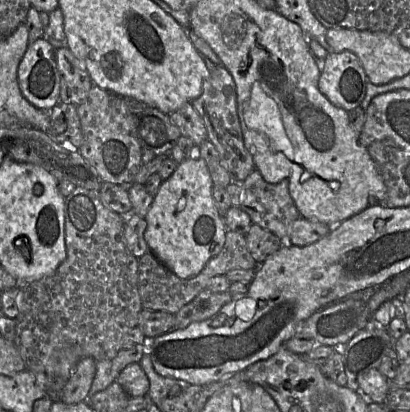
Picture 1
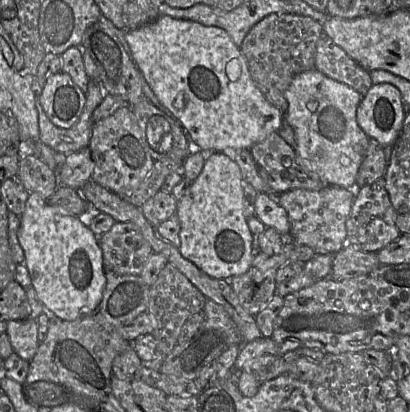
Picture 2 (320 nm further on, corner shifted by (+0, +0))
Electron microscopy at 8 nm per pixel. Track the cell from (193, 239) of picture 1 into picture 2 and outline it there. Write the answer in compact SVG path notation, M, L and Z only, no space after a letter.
M214 152L200 175L177 201L175 215L181 225L178 250L207 275L229 280L245 274L254 259L253 234L247 224L243 177L237 163L224 152Z

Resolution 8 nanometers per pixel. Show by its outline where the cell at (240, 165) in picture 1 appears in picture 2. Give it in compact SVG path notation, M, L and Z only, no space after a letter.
M272 133L263 141L249 149L260 176L275 193L283 193L293 189L321 190L329 185L316 173L305 170L296 160L295 149L288 145L279 133Z

